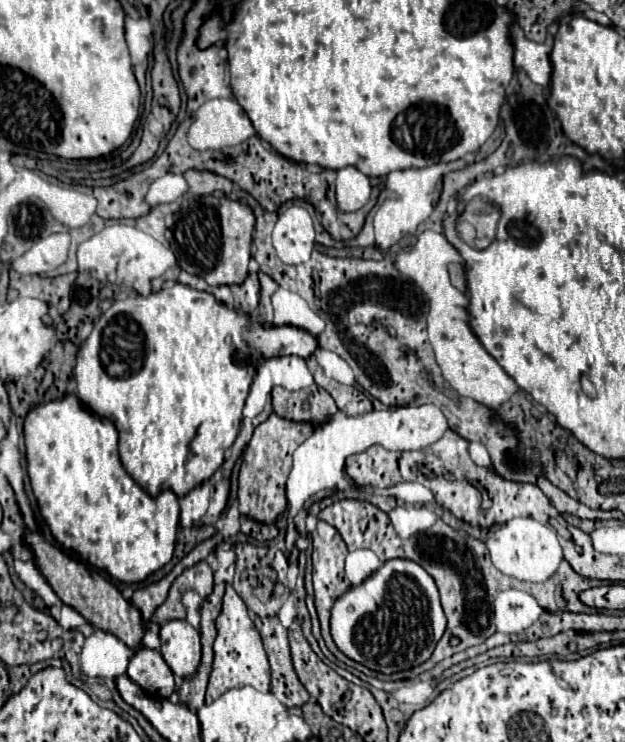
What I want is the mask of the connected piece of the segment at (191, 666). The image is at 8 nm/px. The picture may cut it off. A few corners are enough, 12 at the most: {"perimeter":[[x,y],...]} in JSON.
{"perimeter":[[186,620],[160,628],[162,656],[178,678],[200,664],[200,634]]}

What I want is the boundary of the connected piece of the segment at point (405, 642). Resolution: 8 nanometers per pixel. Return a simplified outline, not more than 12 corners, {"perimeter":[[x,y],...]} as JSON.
{"perimeter":[[394,558],[336,600],[332,640],[374,672],[420,666],[438,588]]}

